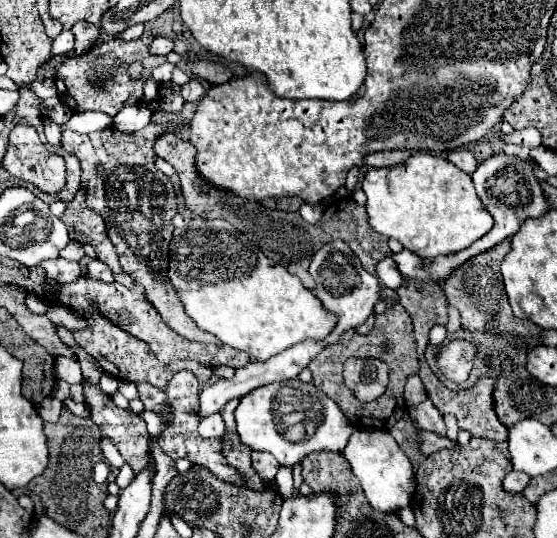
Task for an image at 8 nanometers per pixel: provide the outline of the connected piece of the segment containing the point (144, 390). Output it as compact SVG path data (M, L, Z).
M191 371L177 373L169 381L169 385L165 389L155 389L151 385L137 385L137 389L139 389L139 395L141 395L141 401L143 401L145 409L159 411L159 407L163 407L163 403L171 403L175 407L175 419L173 419L171 427L167 427L167 431L163 431L163 439L159 439L159 447L169 457L173 457L173 459L185 457L185 459L189 459L195 465L207 467L213 475L217 475L219 479L223 479L227 483L235 483L235 485L247 483L247 479L225 461L225 457L221 453L223 451L223 443L221 441L217 441L217 439L201 439L199 437L199 433L197 433L199 417L195 415L195 407L199 403L199 383L195 379L195 375L191 375Z

